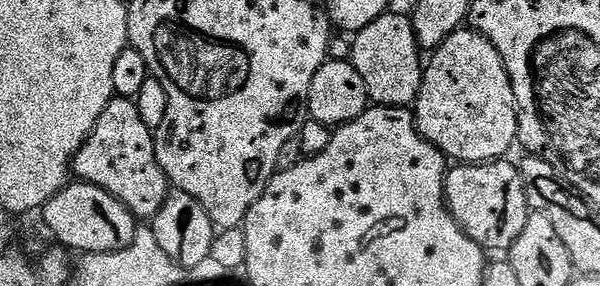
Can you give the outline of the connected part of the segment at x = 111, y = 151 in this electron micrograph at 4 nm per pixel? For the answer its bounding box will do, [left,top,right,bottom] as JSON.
[73,96,169,220]

